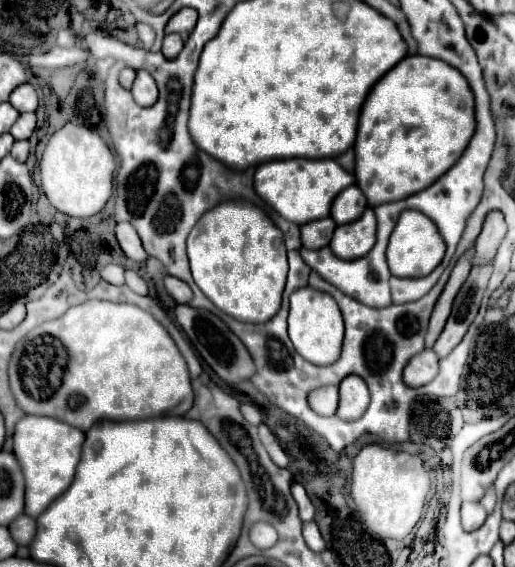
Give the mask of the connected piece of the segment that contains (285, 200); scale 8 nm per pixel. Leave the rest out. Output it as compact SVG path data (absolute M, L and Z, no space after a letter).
M279 159L267 161L255 171L257 195L285 221L291 221L295 225L305 225L313 219L323 219L325 215L329 215L331 203L337 193L351 183L355 183L355 177L333 159Z

